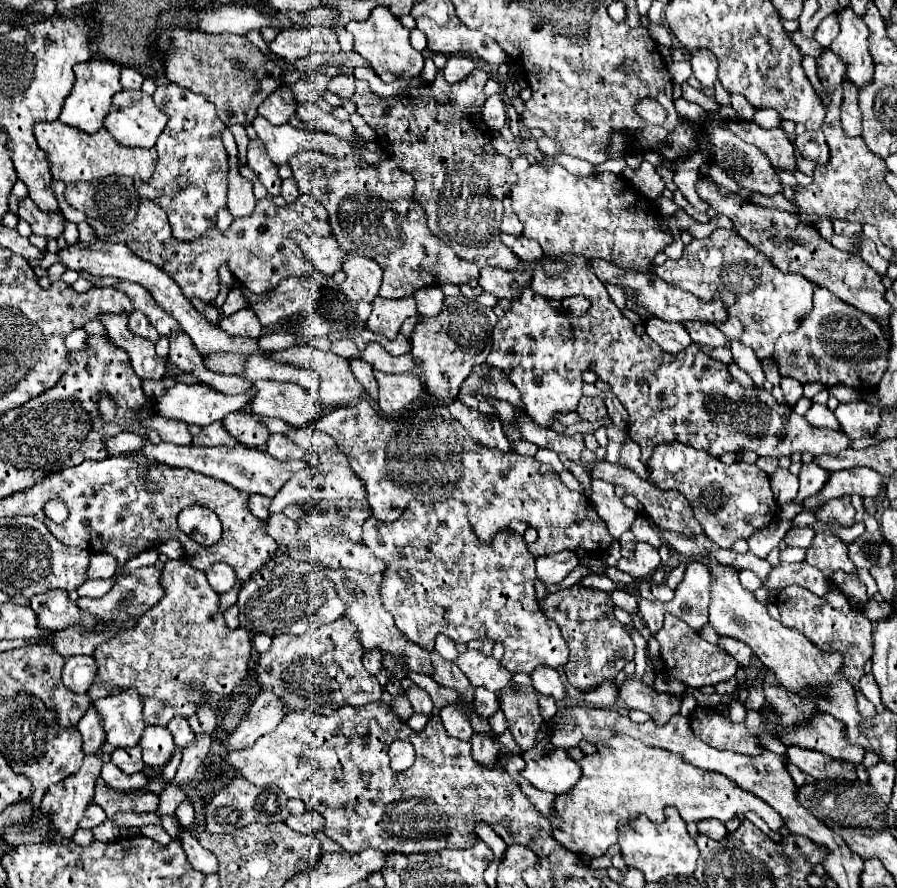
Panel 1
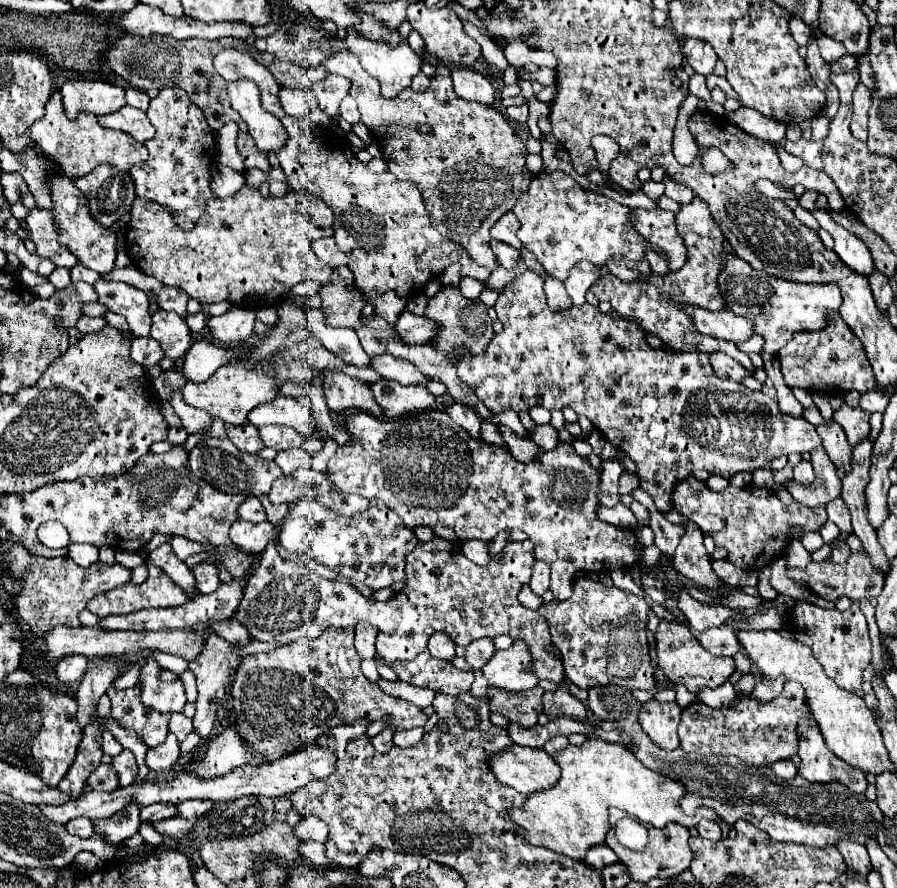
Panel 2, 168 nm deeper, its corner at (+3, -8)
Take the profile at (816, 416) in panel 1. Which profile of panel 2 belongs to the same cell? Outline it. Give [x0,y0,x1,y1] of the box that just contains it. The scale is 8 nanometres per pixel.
[817,420,851,474]

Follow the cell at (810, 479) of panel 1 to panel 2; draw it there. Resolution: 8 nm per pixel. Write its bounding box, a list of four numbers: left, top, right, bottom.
[793,460,815,484]

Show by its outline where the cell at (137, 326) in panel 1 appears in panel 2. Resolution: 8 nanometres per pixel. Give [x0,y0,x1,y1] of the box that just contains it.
[131,338,163,366]

